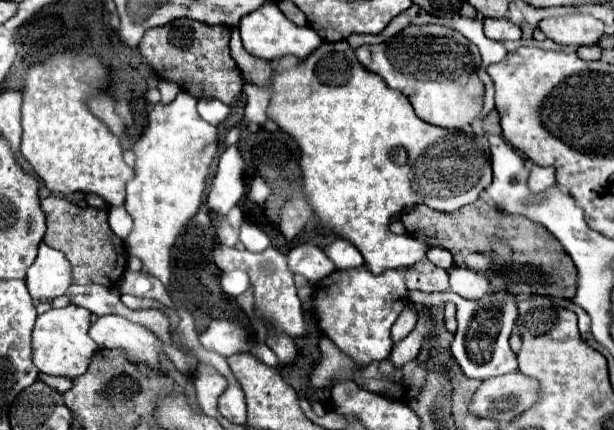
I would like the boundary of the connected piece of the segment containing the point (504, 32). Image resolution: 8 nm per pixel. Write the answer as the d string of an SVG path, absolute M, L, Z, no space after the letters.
M485 18L485 34L493 40L519 40L521 28L507 18Z

